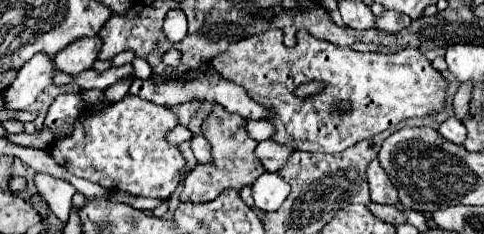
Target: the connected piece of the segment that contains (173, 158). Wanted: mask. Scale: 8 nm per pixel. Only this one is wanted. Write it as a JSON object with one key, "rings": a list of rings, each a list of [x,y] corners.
{"rings":[[[128,94],[100,112],[82,114],[70,138],[54,144],[52,156],[74,176],[108,190],[126,190],[136,196],[166,200],[176,190],[184,172],[180,150],[166,142],[166,132],[176,124],[176,116],[166,106],[156,106]]]}

